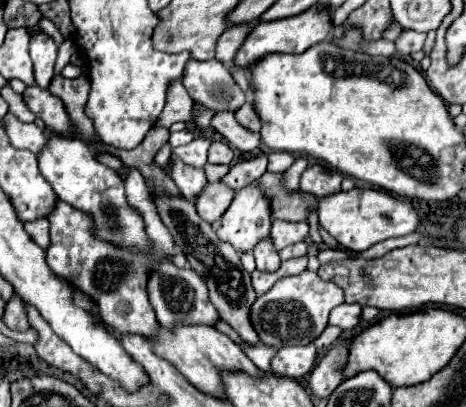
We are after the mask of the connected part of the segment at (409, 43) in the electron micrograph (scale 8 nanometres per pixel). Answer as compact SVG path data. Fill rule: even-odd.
M404 29L400 33L400 37L394 41L396 53L400 57L410 57L412 53L422 51L424 41L426 41L426 33L418 33L418 31L412 31L412 29Z

